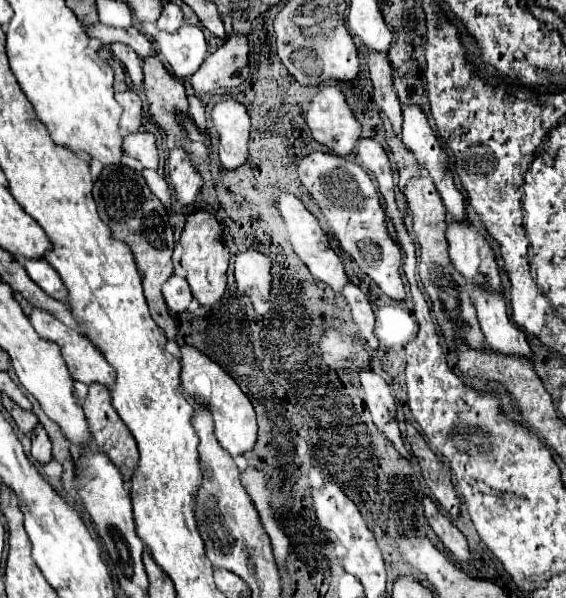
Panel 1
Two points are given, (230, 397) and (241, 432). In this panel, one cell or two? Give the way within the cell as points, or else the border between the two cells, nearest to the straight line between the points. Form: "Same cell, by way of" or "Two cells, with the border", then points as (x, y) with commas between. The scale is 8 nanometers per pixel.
Same cell, by way of (233, 415)

